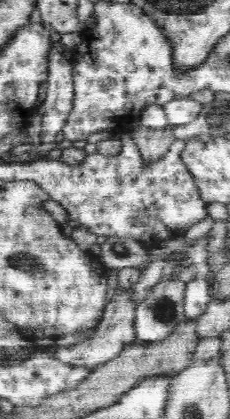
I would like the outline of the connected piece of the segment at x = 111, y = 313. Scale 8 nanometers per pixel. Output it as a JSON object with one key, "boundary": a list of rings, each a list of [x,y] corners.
{"boundary":[[[116,288],[112,299],[108,299],[102,319],[100,319],[100,324],[97,326],[93,337],[88,338],[84,343],[68,347],[58,346],[54,356],[65,364],[88,369],[94,369],[97,365],[118,357],[126,345],[136,342],[134,328],[136,309],[137,304],[133,301],[131,289]]]}

